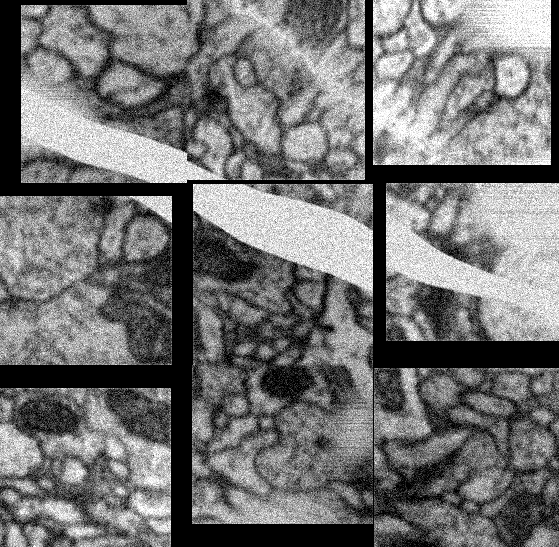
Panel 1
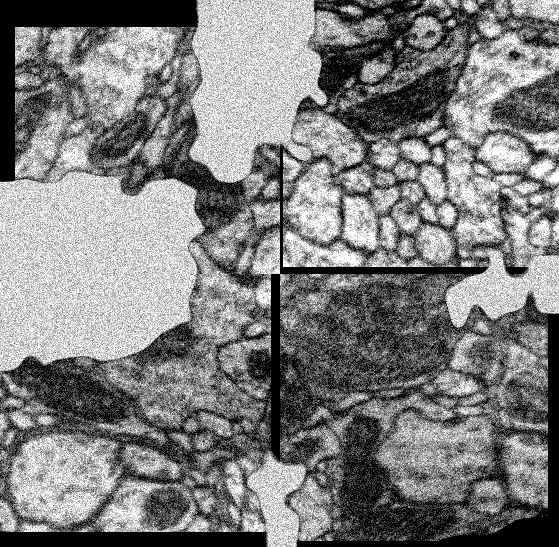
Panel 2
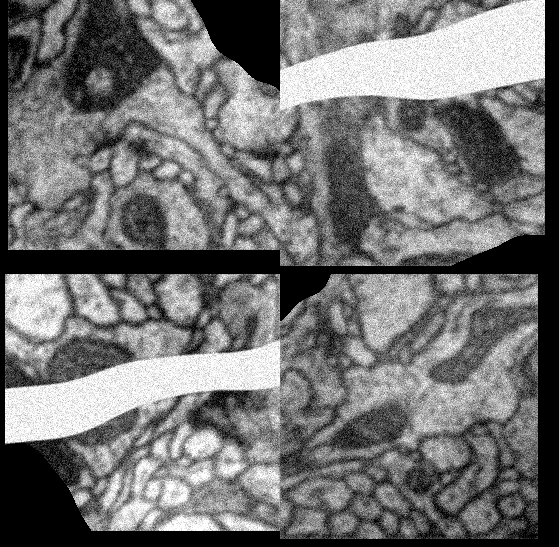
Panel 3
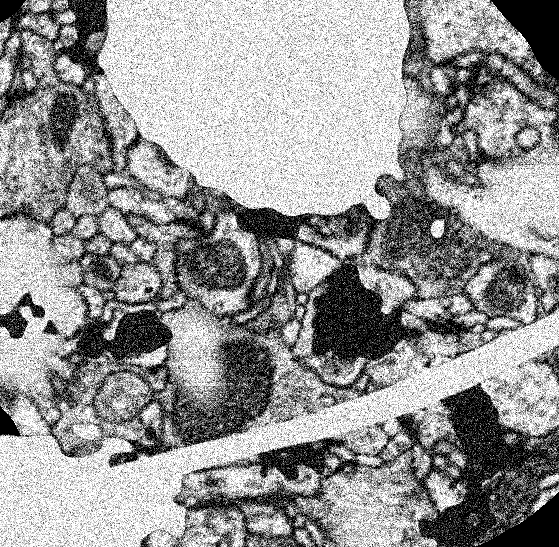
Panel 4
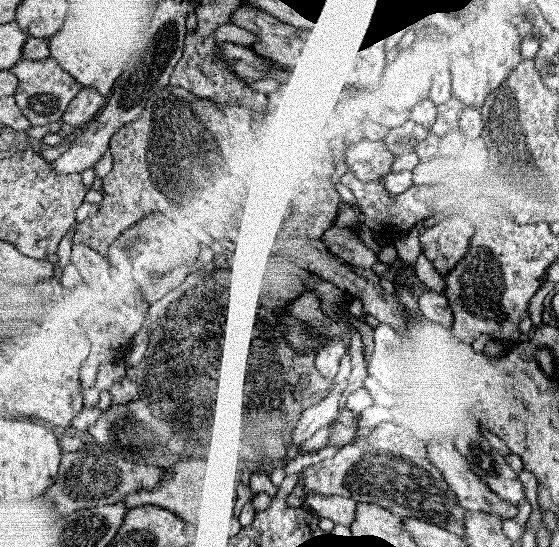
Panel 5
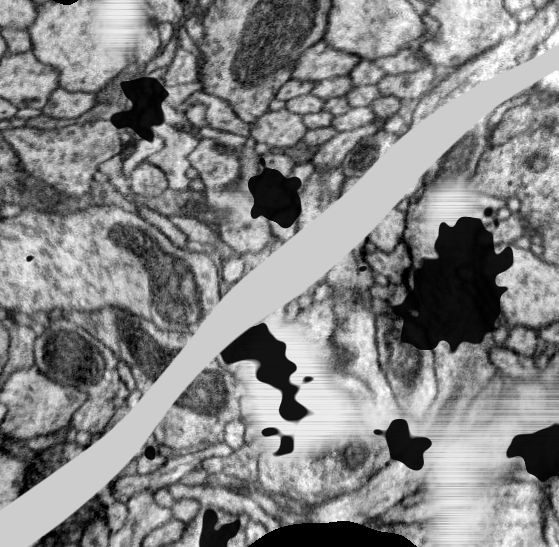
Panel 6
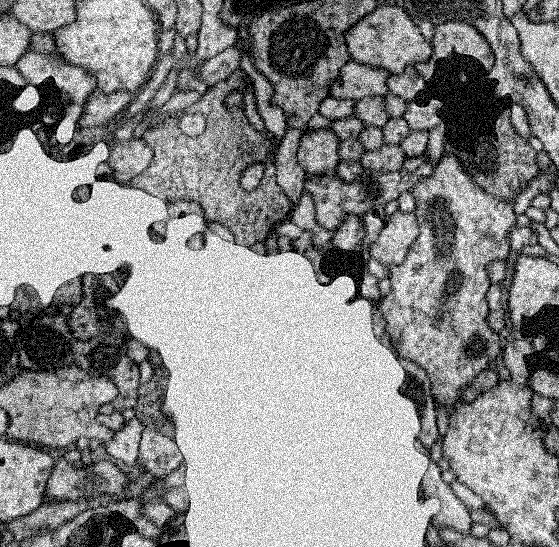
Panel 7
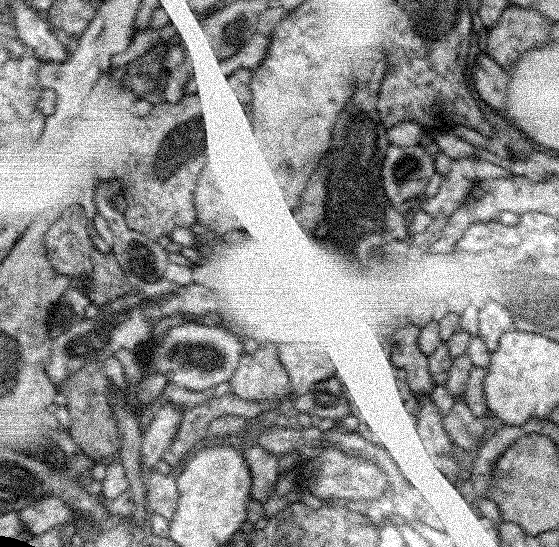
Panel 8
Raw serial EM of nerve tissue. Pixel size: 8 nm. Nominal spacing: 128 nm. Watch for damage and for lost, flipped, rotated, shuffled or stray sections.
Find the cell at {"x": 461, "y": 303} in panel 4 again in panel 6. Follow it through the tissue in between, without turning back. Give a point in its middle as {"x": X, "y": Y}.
{"x": 145, "y": 517}

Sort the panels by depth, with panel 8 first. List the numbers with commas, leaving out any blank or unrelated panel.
8, 1, 6, 3, 7, 2, 5, 4

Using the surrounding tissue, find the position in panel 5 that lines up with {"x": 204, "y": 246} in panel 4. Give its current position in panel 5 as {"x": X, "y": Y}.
{"x": 367, "y": 224}

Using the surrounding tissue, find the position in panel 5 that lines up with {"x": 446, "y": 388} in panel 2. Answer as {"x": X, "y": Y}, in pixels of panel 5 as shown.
{"x": 123, "y": 402}

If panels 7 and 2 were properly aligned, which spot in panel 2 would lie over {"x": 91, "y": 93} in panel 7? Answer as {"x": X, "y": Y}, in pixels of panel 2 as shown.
{"x": 140, "y": 483}

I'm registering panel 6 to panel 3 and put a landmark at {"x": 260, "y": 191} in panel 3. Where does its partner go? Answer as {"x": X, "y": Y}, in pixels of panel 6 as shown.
{"x": 164, "y": 503}

